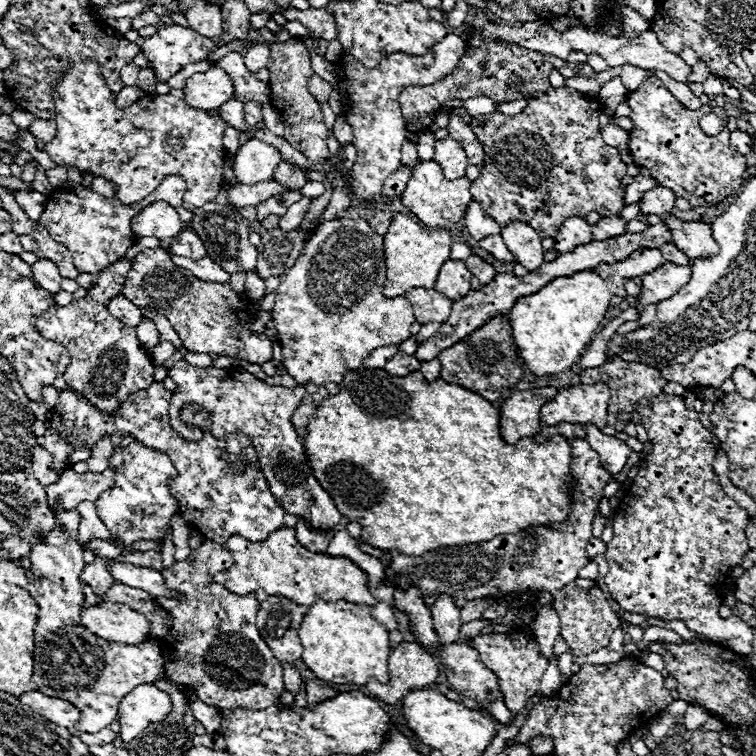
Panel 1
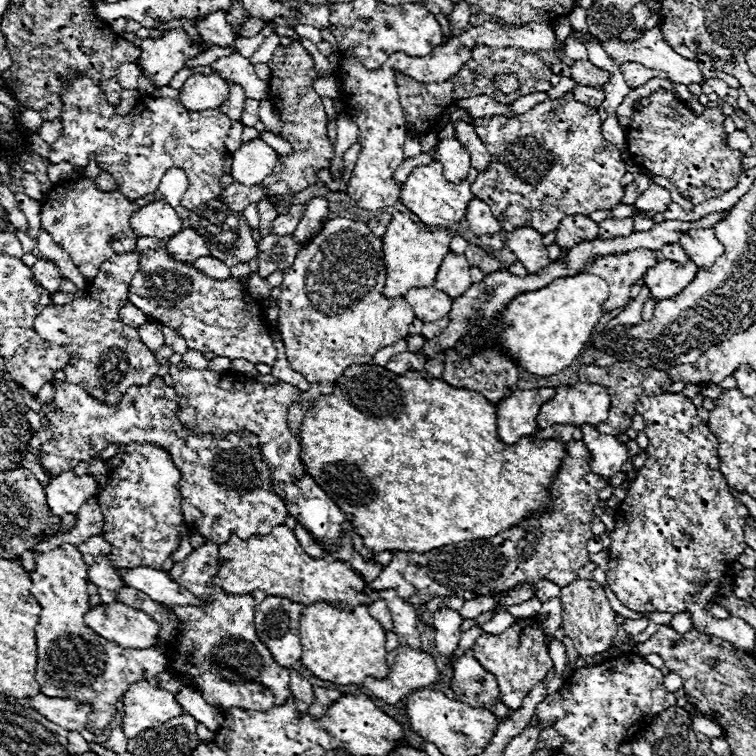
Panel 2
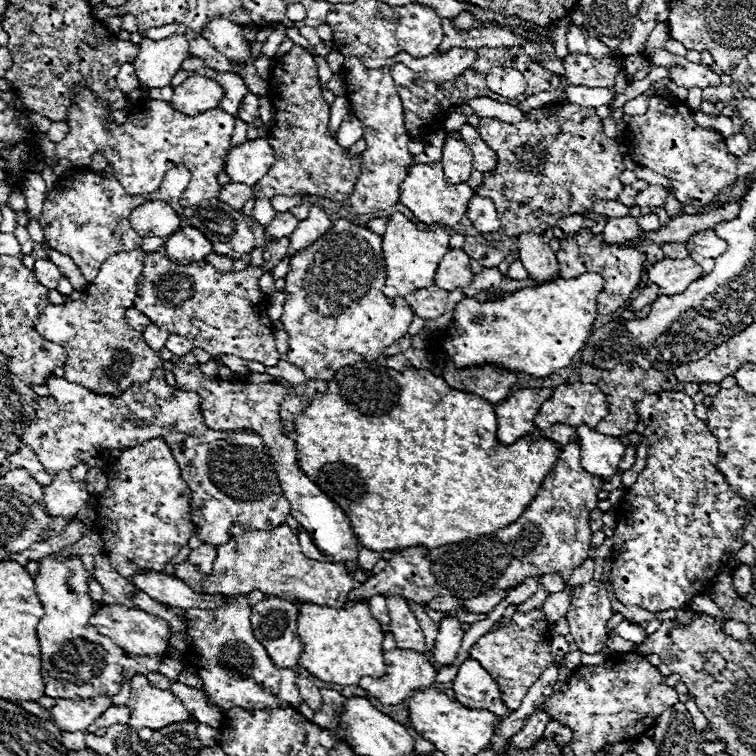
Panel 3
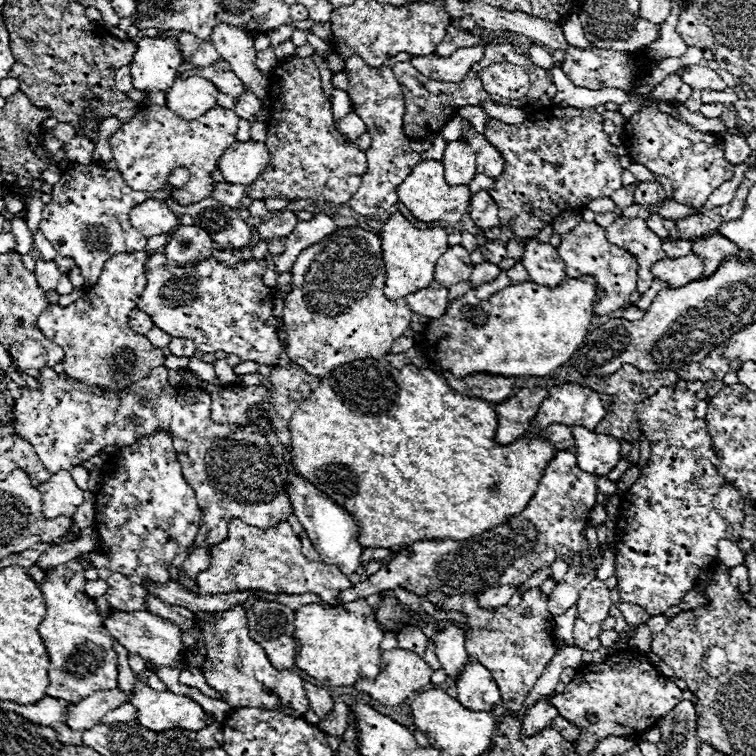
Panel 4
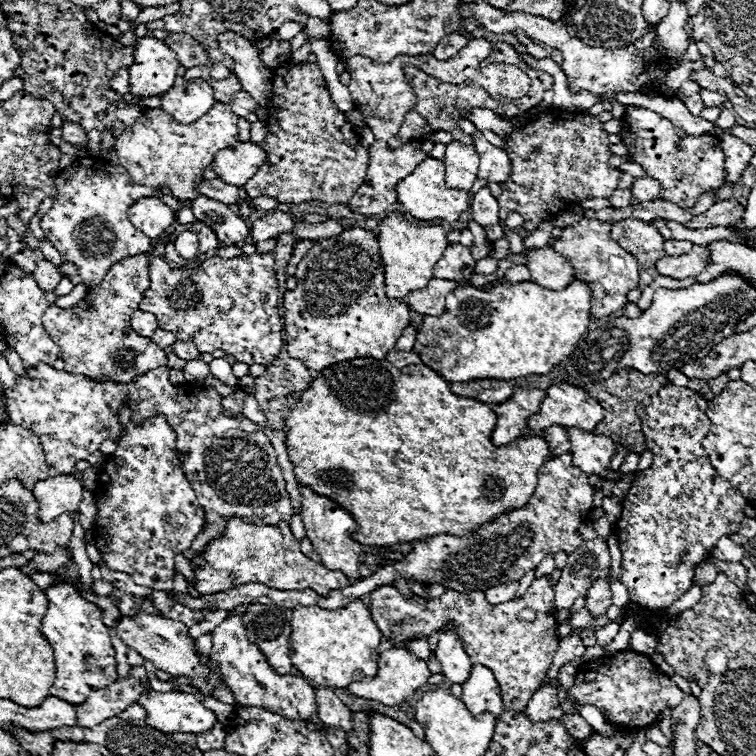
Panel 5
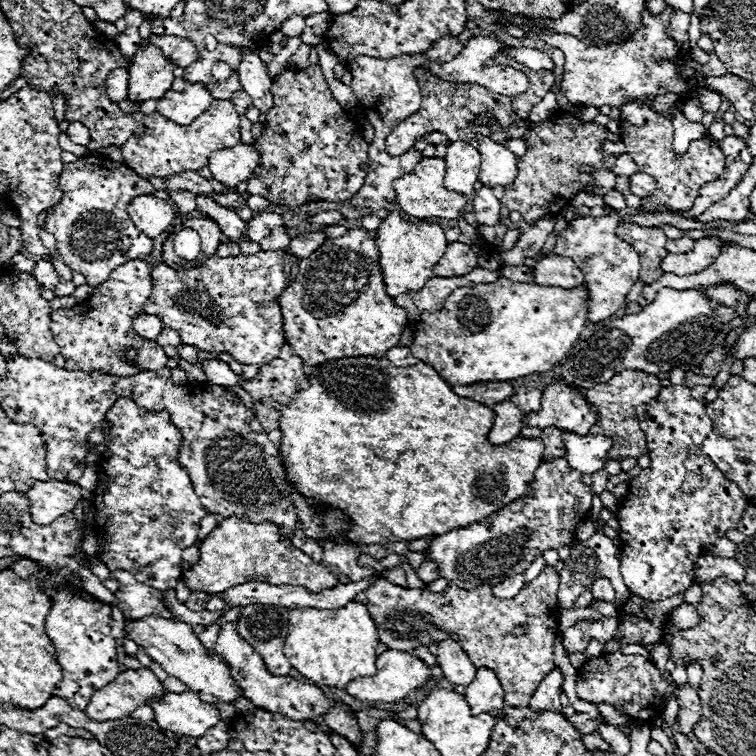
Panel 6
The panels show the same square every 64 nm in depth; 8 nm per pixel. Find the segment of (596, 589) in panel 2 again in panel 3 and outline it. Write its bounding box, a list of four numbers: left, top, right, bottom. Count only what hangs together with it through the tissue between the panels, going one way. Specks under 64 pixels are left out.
[566,580,612,654]

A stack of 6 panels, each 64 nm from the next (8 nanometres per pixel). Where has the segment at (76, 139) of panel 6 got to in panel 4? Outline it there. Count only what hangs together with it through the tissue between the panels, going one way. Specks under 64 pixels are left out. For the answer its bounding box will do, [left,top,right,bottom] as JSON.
[52,122,76,142]

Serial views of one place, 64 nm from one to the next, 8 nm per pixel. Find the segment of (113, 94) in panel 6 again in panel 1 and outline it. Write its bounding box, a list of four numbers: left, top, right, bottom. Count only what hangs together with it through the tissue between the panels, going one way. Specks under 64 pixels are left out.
[120,62,140,86]

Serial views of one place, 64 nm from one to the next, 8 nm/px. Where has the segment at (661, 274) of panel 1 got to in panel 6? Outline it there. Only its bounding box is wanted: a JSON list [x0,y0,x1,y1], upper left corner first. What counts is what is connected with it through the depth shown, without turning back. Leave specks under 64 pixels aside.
[660,238,730,276]

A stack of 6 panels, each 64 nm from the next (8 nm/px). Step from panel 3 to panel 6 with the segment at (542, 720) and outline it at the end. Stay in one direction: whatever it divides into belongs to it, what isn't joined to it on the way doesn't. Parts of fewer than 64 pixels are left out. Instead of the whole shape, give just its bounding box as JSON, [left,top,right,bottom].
[530,668,564,712]

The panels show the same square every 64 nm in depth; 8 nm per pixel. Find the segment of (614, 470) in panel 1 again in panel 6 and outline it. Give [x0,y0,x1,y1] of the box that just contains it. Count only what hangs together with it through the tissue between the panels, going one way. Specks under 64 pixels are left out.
[562,432,612,474]

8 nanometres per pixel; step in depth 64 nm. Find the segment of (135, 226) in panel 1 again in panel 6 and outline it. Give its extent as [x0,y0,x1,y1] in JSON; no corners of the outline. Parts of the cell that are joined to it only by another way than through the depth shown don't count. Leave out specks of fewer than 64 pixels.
[128,196,176,238]

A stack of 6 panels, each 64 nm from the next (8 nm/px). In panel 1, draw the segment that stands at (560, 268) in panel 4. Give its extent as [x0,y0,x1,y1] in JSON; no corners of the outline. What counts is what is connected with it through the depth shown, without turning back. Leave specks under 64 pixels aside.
[502,222,544,270]

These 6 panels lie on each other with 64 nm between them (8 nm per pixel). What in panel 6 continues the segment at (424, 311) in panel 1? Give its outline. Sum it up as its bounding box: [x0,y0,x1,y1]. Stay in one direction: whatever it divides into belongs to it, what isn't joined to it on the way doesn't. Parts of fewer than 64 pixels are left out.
[410,276,466,310]

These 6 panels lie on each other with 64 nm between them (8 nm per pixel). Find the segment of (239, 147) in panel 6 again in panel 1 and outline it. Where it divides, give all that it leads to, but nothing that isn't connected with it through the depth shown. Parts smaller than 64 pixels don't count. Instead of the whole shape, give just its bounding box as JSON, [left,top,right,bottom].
[234,138,282,186]

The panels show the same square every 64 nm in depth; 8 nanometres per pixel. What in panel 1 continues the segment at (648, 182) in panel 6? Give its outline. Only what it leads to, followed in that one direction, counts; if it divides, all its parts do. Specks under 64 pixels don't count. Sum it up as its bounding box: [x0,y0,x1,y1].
[640,186,674,214]

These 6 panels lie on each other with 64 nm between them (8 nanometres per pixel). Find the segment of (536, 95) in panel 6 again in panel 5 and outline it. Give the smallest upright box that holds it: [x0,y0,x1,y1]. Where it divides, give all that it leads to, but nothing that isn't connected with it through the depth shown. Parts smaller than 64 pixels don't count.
[390,42,554,148]

